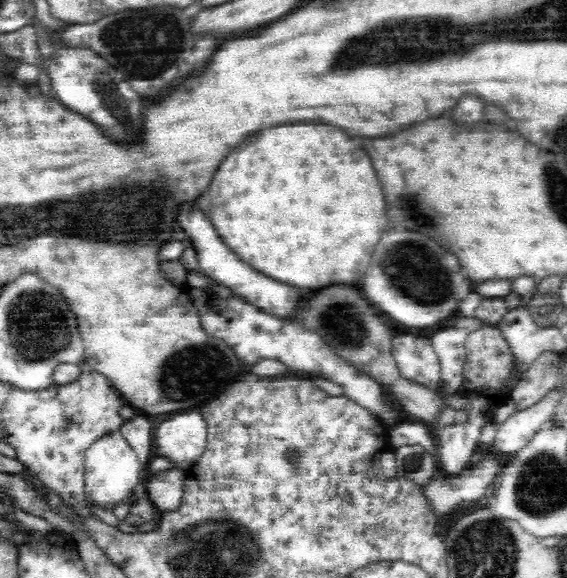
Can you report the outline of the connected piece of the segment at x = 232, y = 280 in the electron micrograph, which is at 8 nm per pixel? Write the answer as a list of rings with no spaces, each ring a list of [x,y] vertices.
[[[183,204],[181,210],[178,211],[177,219],[179,226],[183,228],[187,237],[191,238],[190,246],[196,252],[200,273],[209,276],[217,284],[229,287],[233,290],[234,296],[247,300],[249,304],[259,304],[259,308],[263,308],[263,312],[275,312],[275,316],[279,316],[279,318],[289,318],[291,316],[291,312],[295,310],[295,304],[299,304],[299,300],[303,298],[299,288],[289,288],[287,284],[279,284],[279,282],[275,282],[271,278],[265,278],[263,274],[255,272],[253,268],[249,268],[249,265],[243,262],[221,240],[215,227],[199,207]]]

